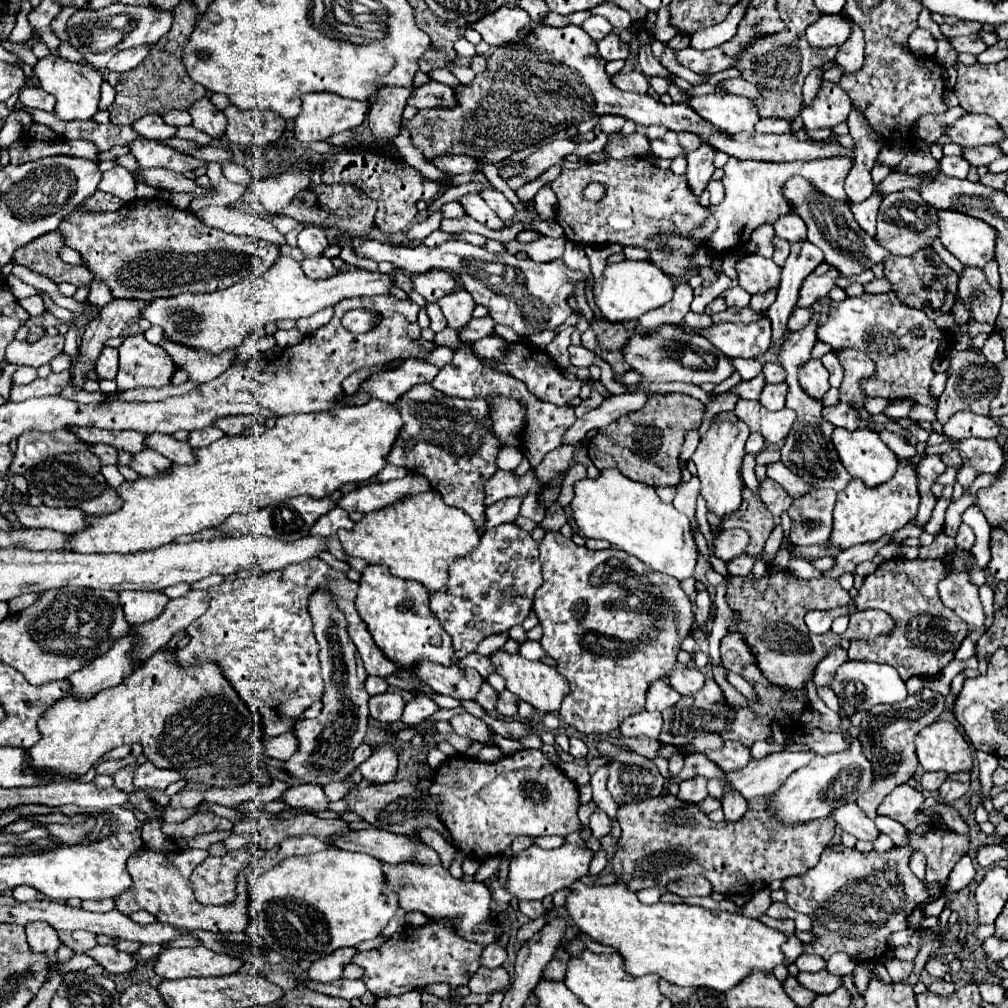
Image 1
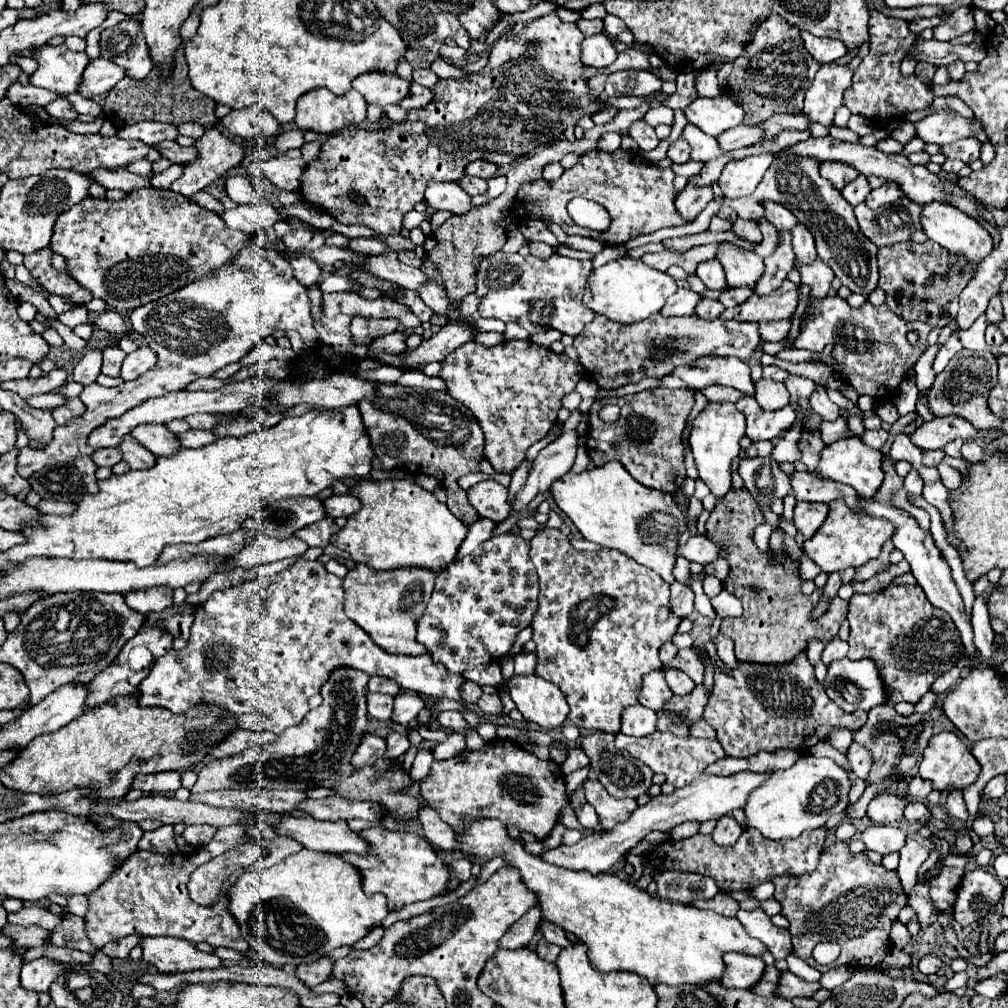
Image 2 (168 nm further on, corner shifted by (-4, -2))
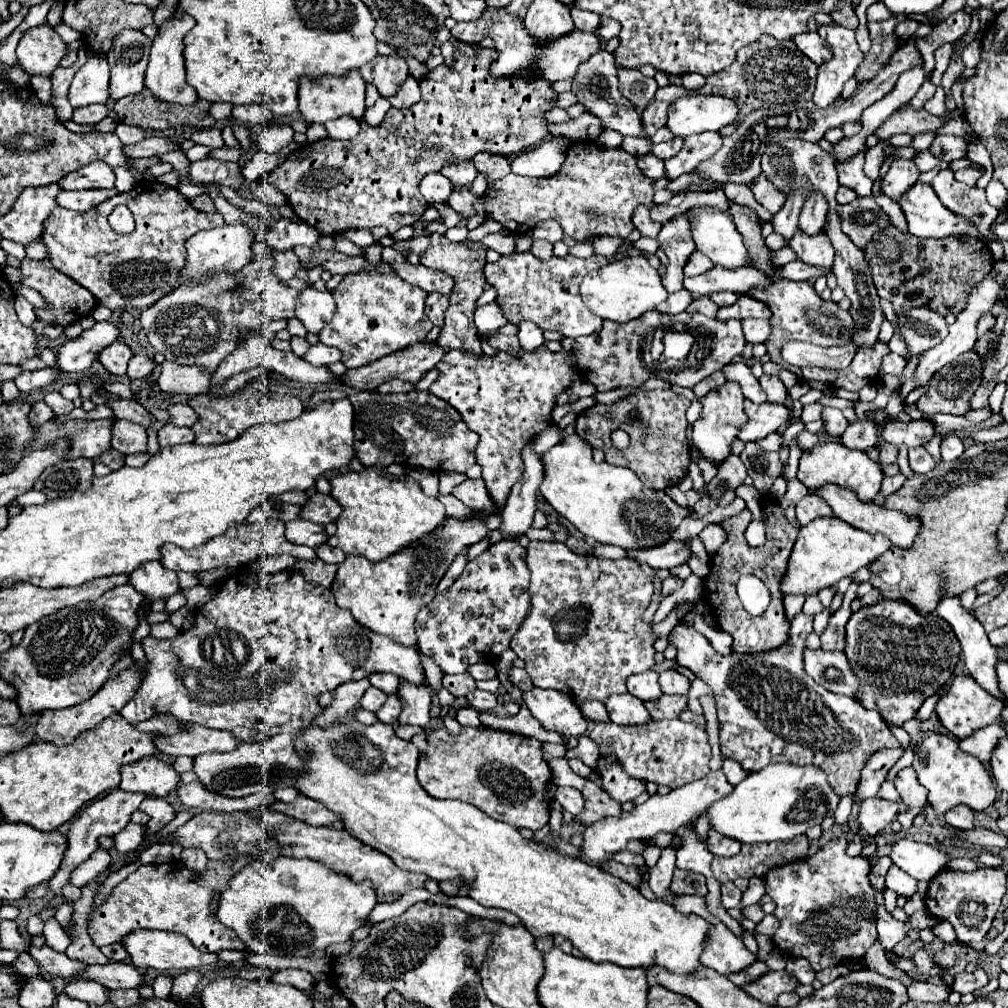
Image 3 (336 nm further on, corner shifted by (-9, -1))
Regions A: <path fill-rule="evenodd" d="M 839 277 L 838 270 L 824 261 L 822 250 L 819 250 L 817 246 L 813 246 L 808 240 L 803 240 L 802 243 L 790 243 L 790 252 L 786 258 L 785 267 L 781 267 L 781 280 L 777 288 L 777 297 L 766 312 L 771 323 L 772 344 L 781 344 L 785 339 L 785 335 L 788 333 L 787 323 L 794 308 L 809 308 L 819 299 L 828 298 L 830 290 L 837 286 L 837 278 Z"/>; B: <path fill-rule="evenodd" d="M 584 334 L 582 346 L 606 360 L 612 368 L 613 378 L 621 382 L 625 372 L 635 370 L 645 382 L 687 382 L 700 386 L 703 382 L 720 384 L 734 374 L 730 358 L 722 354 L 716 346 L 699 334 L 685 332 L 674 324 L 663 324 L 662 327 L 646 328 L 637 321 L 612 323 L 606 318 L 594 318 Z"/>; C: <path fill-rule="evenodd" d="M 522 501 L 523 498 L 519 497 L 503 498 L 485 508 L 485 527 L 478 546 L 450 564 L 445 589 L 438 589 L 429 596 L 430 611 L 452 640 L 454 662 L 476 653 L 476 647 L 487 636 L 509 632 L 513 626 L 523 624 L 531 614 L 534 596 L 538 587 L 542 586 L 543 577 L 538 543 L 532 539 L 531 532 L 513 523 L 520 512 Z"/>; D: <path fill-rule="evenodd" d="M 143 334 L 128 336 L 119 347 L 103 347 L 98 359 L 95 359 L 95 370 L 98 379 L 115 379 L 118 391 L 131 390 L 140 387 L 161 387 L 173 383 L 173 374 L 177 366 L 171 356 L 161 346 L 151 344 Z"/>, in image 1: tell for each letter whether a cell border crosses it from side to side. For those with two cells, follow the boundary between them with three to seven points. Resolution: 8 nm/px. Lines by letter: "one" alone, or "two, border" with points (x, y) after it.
A: two, border (823, 261), (800, 285), (797, 292), (797, 306)
B: two, border (659, 327), (655, 333), (649, 335), (635, 334), (625, 344), (622, 355), (631, 369)
C: two, border (512, 523), (502, 523), (484, 530)
D: two, border (117, 348), (118, 368), (115, 379)

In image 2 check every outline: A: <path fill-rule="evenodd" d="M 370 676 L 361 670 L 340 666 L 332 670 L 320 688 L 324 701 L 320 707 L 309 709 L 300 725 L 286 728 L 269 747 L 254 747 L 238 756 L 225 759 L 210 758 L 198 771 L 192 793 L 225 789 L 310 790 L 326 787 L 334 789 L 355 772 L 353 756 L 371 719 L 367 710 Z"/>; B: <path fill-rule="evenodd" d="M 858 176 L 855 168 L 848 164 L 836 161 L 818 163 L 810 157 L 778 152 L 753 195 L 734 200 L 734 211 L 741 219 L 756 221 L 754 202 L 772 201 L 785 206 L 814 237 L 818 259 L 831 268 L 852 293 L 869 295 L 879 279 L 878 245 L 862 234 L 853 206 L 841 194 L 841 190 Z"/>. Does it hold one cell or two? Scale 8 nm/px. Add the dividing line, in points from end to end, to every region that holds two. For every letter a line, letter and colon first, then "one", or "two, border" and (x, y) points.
A: one
B: two, border (819, 163), (818, 173), (840, 191)

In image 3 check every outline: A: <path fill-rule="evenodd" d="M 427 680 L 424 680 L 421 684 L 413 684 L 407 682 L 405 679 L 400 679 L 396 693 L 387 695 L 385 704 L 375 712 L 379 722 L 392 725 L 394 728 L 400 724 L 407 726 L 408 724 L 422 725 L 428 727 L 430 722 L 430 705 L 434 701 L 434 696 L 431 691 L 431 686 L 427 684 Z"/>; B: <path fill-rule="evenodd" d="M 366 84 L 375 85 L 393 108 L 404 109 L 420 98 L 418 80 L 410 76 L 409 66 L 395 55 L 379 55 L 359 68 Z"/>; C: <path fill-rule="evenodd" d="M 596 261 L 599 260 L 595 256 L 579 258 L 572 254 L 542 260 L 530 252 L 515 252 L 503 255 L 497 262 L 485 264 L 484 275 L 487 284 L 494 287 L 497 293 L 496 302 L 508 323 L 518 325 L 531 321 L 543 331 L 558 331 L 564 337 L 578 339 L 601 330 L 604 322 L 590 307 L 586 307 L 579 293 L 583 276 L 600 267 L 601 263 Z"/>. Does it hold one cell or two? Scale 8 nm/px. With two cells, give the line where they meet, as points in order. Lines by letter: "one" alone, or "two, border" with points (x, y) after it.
A: two, border (395, 694), (401, 707), (397, 717), (398, 723)
B: two, border (410, 76), (394, 92), (385, 97)
C: one

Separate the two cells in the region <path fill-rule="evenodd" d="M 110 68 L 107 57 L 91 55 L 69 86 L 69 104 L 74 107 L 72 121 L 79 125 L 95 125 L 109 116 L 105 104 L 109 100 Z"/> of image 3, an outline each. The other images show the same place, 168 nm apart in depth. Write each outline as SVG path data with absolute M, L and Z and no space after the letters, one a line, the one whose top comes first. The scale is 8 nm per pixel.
M91 55L69 86L69 104L74 108L105 104L109 100L110 68L107 57Z
M92 104L87 107L78 107L73 110L72 121L79 125L95 125L109 116L106 104Z

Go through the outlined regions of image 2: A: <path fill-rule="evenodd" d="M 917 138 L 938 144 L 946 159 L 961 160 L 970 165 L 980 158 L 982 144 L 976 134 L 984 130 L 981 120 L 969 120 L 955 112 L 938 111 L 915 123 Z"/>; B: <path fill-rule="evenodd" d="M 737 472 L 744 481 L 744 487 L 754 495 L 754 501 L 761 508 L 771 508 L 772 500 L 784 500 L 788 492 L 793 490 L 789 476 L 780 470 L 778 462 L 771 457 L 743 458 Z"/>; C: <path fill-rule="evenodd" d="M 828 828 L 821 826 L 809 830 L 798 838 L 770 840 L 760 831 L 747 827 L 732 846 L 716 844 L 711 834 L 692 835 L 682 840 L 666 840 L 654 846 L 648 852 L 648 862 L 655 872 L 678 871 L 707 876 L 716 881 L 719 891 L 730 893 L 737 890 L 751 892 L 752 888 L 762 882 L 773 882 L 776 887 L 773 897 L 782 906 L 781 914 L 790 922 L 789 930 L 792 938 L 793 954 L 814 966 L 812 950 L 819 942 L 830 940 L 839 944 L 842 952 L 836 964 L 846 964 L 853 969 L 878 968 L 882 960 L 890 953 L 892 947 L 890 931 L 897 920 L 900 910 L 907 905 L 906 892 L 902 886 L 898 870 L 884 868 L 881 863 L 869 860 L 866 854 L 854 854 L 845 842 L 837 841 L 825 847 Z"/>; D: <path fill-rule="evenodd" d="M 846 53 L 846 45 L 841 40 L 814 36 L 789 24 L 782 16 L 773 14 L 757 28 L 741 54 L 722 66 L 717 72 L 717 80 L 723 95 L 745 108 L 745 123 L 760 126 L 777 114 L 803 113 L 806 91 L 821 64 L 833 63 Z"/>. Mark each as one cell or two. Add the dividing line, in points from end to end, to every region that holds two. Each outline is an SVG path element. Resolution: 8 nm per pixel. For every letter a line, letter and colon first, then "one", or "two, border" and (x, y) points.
A: two, border (974, 137), (962, 138), (956, 142), (945, 143), (940, 146)
B: one
C: two, border (824, 846), (819, 855), (817, 865), (808, 873), (778, 875), (770, 880)
D: two, border (801, 31), (800, 38), (804, 48), (821, 63)

